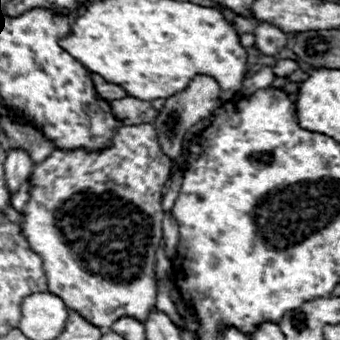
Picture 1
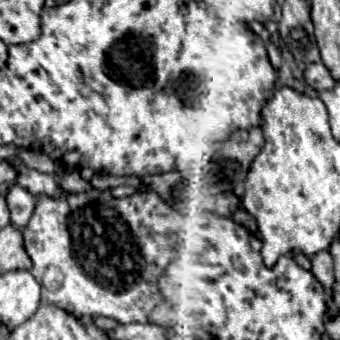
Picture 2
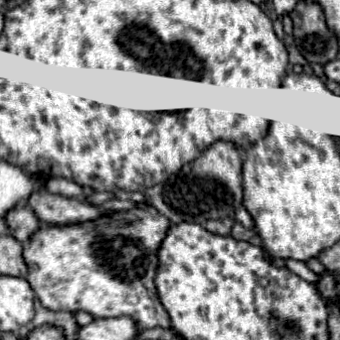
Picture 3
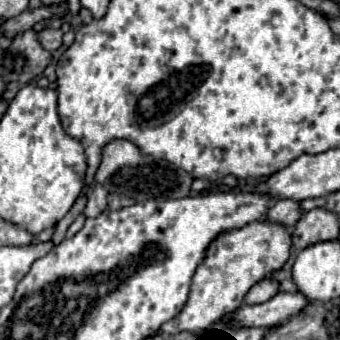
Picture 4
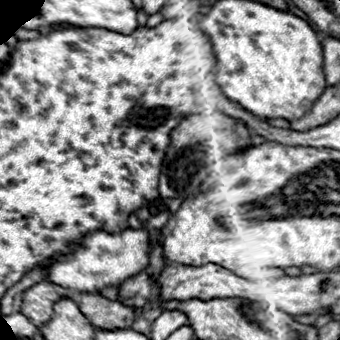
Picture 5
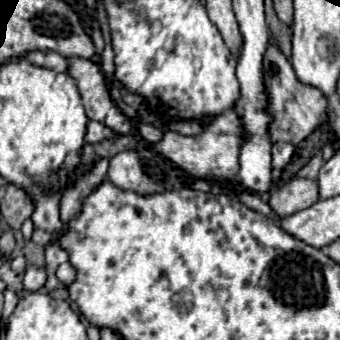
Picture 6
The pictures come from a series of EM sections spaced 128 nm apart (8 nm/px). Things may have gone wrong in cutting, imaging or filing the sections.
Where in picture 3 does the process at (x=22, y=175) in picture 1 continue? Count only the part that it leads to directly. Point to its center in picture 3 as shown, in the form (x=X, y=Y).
(x=108, y=334)

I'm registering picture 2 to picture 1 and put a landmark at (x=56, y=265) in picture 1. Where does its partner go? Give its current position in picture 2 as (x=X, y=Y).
(x=65, y=289)

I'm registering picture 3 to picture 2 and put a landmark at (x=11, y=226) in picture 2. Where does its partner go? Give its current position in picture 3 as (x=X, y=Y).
(x=0, y=242)

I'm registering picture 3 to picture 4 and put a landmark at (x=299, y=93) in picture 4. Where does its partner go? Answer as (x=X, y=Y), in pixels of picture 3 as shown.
(x=38, y=99)

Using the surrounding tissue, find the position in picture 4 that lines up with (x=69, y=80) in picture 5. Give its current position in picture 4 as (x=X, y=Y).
(x=181, y=30)

